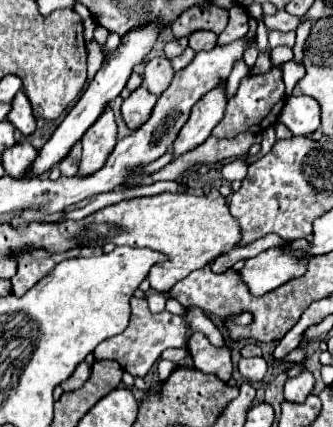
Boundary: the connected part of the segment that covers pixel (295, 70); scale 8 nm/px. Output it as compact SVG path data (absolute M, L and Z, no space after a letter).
M294 60L286 62L280 66L284 72L284 84L286 84L286 96L292 94L292 88L296 86L296 82L304 76L304 66L302 64L294 64Z

